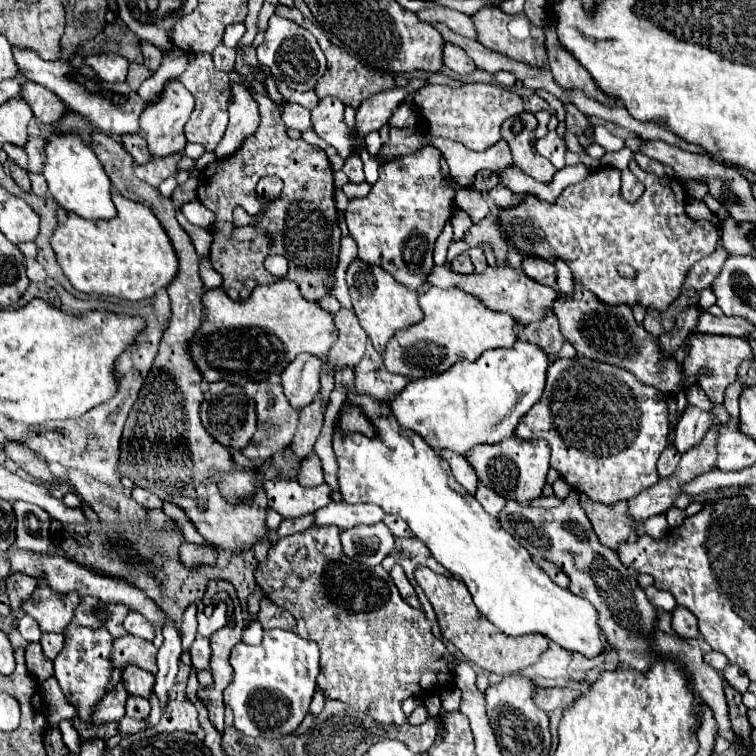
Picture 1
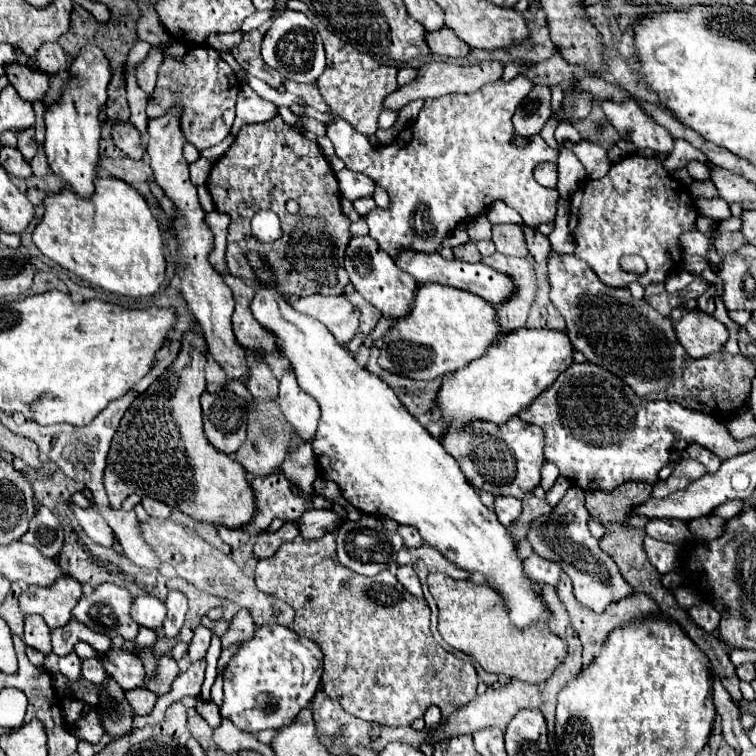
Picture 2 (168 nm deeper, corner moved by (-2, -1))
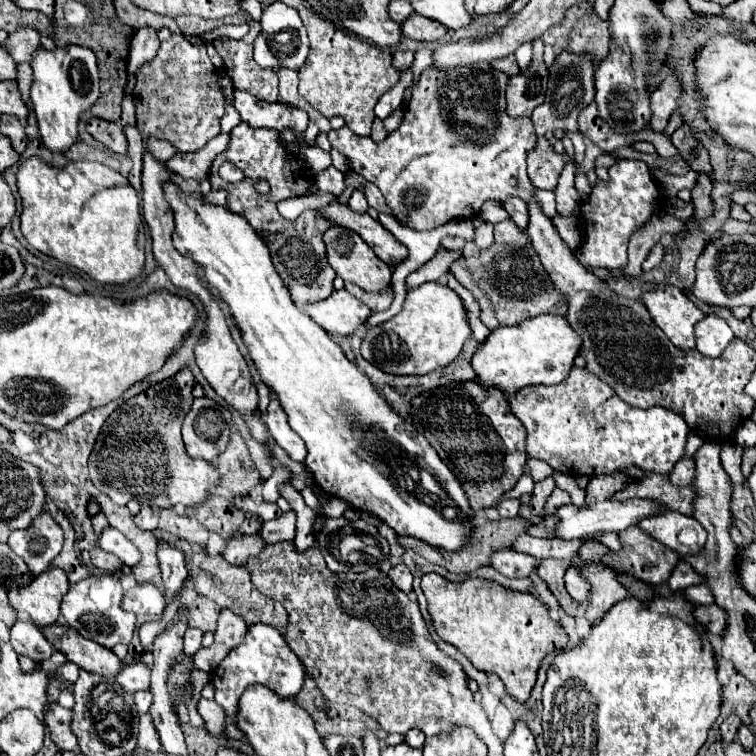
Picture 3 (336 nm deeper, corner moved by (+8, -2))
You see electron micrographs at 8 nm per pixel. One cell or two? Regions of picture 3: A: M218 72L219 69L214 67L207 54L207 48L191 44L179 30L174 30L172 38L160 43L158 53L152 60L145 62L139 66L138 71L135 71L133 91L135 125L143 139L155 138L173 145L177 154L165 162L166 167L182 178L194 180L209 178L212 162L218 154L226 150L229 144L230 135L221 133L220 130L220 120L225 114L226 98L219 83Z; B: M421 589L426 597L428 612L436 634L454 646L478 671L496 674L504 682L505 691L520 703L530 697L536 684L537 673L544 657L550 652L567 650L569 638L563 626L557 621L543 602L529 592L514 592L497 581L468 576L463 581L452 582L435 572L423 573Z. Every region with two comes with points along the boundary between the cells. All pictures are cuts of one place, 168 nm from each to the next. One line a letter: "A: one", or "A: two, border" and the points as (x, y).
A: two, border (220, 133), (212, 137), (200, 149), (177, 153)
B: one

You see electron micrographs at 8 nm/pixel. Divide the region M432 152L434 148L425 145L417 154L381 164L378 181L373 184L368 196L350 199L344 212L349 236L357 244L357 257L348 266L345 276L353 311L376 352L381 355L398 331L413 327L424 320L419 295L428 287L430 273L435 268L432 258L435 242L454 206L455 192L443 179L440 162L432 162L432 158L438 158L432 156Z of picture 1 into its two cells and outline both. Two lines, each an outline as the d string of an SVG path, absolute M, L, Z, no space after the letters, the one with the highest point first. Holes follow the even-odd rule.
M425 145L417 154L381 164L378 181L373 184L368 196L350 199L344 212L345 222L350 231L349 236L357 244L358 259L369 266L382 268L382 271L391 274L392 278L402 284L407 291L415 292L415 295L422 295L428 287L430 273L435 268L432 258L435 242L454 206L455 192L443 179L440 162L438 160L432 162L432 158L438 158L432 156L432 152L434 148Z
M355 257L345 280L351 296L353 311L356 313L361 328L365 330L369 341L373 344L376 352L383 355L386 345L397 335L398 331L413 327L414 324L422 323L424 313L419 305L419 295L409 292L402 284L396 282L391 274L382 271L382 268L369 266Z

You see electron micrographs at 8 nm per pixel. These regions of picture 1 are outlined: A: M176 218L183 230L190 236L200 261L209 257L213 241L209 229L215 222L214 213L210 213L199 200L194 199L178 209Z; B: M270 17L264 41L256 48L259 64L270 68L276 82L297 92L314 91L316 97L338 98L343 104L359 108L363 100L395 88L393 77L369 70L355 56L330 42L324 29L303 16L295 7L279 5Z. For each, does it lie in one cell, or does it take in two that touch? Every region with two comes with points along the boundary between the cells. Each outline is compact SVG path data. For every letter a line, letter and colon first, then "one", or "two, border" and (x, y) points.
A: two, border (178, 210), (191, 223), (208, 230)
B: two, border (274, 15), (297, 22), (316, 38), (326, 66), (313, 90)

